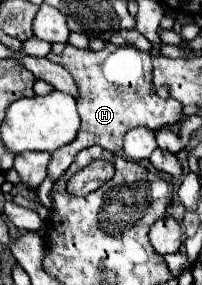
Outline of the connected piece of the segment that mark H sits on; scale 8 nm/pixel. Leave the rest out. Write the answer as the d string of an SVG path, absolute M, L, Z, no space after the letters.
M107 42L99 52L95 50L79 50L73 46L65 46L61 54L61 66L71 72L79 96L77 96L77 108L81 116L81 128L77 132L77 138L55 150L51 156L51 162L47 166L47 176L57 182L67 168L71 166L73 158L83 150L91 146L101 146L105 150L111 150L113 154L121 152L123 136L133 126L145 126L151 130L173 126L183 120L183 106L173 98L161 98L151 88L151 54L141 52L131 46L113 46Z

